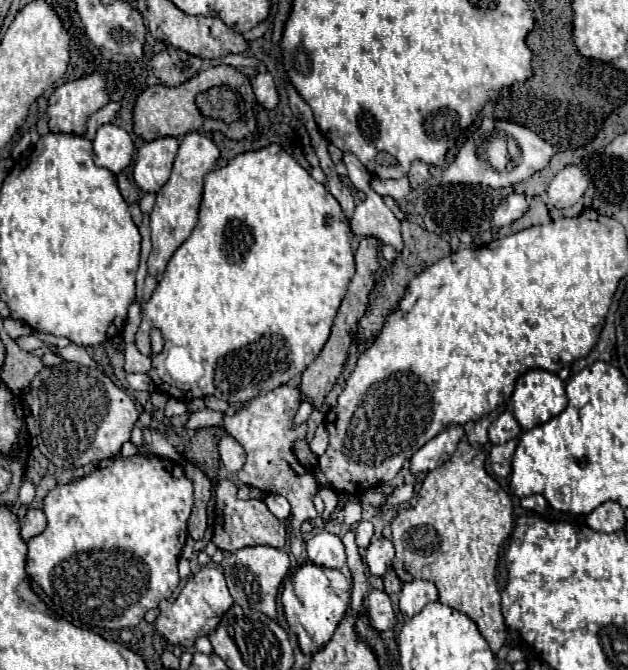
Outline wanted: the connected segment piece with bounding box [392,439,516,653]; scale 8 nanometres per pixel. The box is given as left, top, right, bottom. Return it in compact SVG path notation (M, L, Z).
M466 439L460 441L456 453L444 465L432 469L416 493L416 505L402 509L392 521L392 541L396 547L396 557L392 567L403 583L415 579L434 581L440 593L440 603L466 613L476 621L480 633L490 643L496 653L506 641L506 623L500 609L500 591L496 585L496 567L504 541L516 527L512 513L512 499L508 493L488 475L484 467L486 455L476 451Z

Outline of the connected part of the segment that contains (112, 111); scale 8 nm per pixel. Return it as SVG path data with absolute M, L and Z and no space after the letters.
M108 103L106 107L102 107L100 111L96 111L94 115L90 115L90 119L88 119L88 131L86 131L86 139L94 139L94 133L96 133L96 129L98 127L102 127L104 123L110 123L110 121L114 121L114 117L116 117L116 113L120 111L120 103Z

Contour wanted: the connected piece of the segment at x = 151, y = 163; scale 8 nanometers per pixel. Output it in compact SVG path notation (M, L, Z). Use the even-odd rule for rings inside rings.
M160 137L144 143L134 161L134 181L144 193L158 193L170 177L172 163L178 151L178 139Z

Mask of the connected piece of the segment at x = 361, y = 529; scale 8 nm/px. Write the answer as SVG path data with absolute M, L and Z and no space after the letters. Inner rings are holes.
M360 521L360 525L356 527L354 533L356 533L356 543L362 549L362 547L368 547L370 545L370 539L374 535L374 527L372 527L370 521Z

